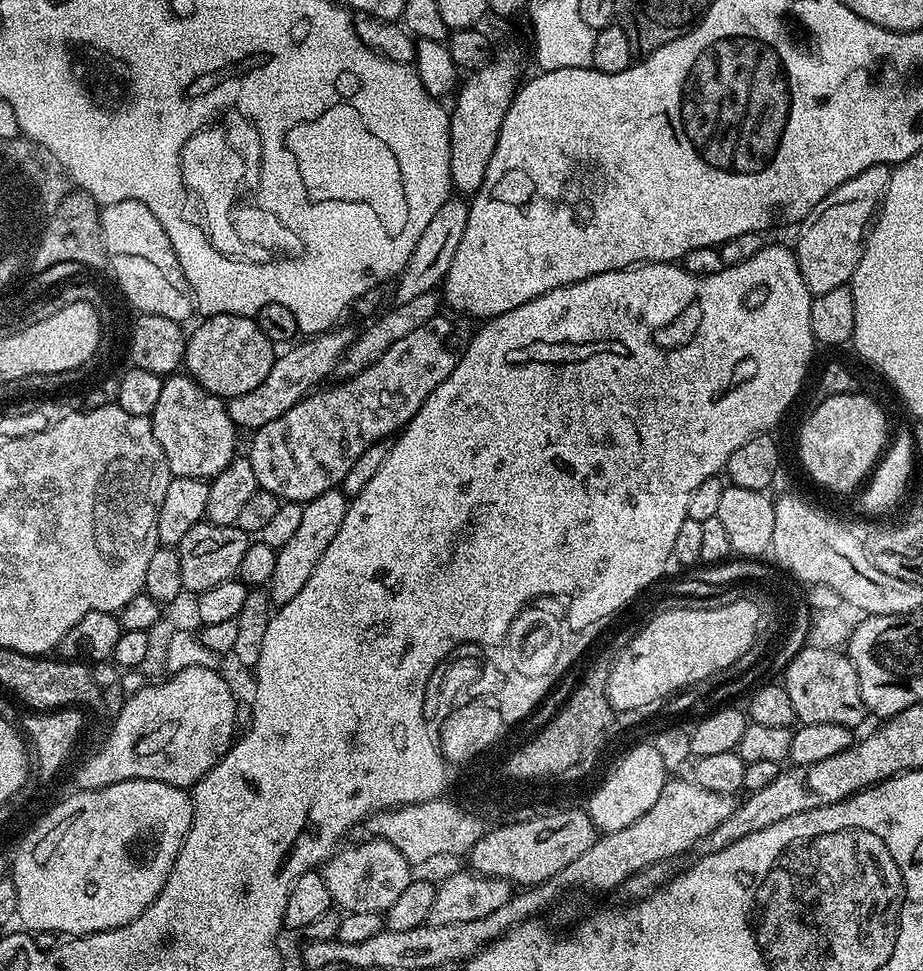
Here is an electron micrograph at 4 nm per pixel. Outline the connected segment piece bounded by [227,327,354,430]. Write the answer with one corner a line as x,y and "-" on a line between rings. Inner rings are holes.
337,327
335,330
321,332
311,338
301,339
293,343
288,353
277,355
274,366
270,366
270,374
262,386
241,396
233,396
227,401
228,413
237,429
255,430
266,426
266,422
274,422
274,418
282,418
290,406
304,399
313,390
319,389
325,383
331,372
337,371
338,365
344,358
345,352
352,345
354,332
348,328

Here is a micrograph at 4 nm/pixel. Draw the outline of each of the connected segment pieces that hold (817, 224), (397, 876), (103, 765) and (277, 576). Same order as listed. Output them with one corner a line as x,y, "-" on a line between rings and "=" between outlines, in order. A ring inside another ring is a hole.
889,165
870,166
870,170
862,170
862,174
842,182
842,186
826,194
826,198
822,198
822,202
818,202
818,206
800,221
794,251
802,278
813,296
845,287
851,281
864,253
866,233
884,202
891,177
=
365,839
361,844
345,843
333,852
332,857
322,865
322,875
330,889
333,905
339,906
344,912
370,910
384,914
390,906
394,906
394,901
412,881
410,863
390,842
=
215,667
182,669
180,672
171,673
167,678
161,679
159,682
146,683
148,685
146,685
145,688
138,689
129,700
127,697
115,713
115,716
117,715
116,721
113,722
112,729
109,730
108,737
104,740
104,745
77,770
76,780
80,783
77,785
79,785
81,789
87,790
90,788
105,788
111,784
126,782
127,780
157,780
158,782
166,782
175,788
191,789
192,785
197,784
197,782
228,753
229,748
231,748
234,743
232,731
237,731
238,728
236,722
237,697
232,697
231,686
228,685
216,671
217,669
=
333,490
322,494
318,498
307,501
302,510
302,523
298,531
286,546
282,546
276,553
276,565
270,581
270,596
277,605
290,602
302,586
306,586
310,574
314,574
314,566
318,566
318,558
326,554
326,546
334,542
334,534
338,534
338,526
342,526
342,518
346,518
350,500
343,491

